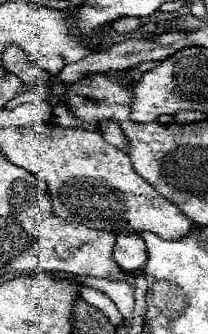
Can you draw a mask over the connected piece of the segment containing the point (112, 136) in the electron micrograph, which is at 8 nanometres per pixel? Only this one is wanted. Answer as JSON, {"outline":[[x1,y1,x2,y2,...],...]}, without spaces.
{"outline":[[101,121,97,131,103,135,103,139,113,145,115,149,121,149,123,153,127,153,127,149,131,145,127,145,127,139,125,139,125,133,121,131,121,125,117,121]]}

